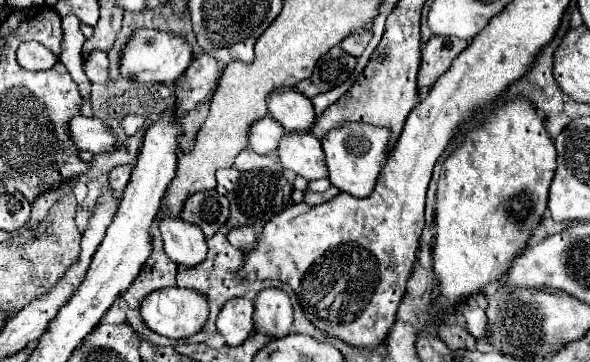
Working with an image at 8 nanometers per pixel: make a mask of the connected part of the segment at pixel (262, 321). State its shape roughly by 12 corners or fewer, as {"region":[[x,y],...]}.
{"region":[[281,288],[255,300],[255,332],[289,334],[293,306]]}

